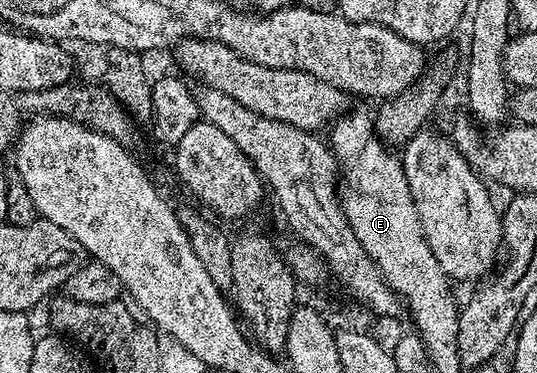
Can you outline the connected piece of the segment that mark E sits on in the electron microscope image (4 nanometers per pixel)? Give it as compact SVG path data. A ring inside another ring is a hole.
M351 110L330 125L330 132L329 147L339 161L345 184L347 180L347 193L344 191L341 196L343 212L347 215L353 234L357 234L357 242L361 242L365 254L373 258L385 283L401 297L410 319L413 321L417 316L459 316L460 305L455 304L454 294L447 289L449 277L445 270L441 270L437 258L433 258L429 242L425 242L421 218L417 218L415 199L405 178L403 161L376 136L374 119L363 112Z

